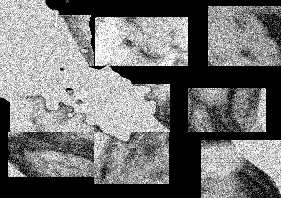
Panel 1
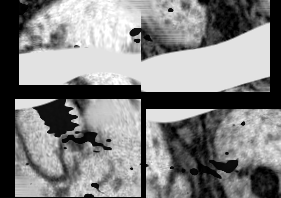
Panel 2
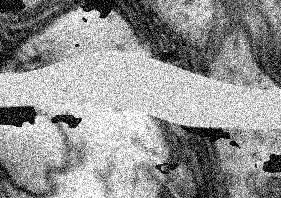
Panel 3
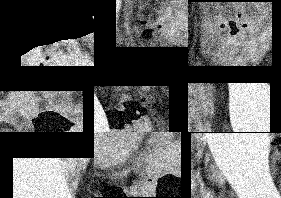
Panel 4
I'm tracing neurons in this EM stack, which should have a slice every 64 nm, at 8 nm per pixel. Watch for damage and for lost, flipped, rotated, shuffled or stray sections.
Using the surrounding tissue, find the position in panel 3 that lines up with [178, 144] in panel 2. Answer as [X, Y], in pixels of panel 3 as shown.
[171, 135]

